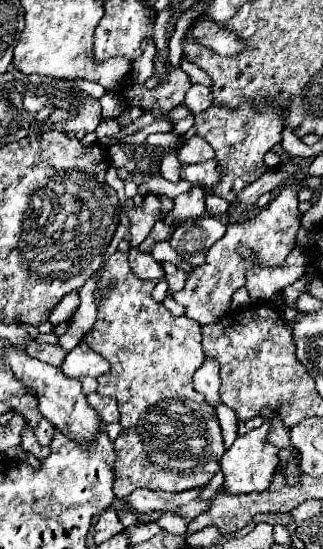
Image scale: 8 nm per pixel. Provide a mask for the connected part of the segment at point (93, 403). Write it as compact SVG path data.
M97 392L95 394L89 394L87 396L87 402L93 410L97 410L97 414L103 418L103 422L117 422L119 420L119 410L117 410L117 402L115 398L105 398L105 396L99 396Z

